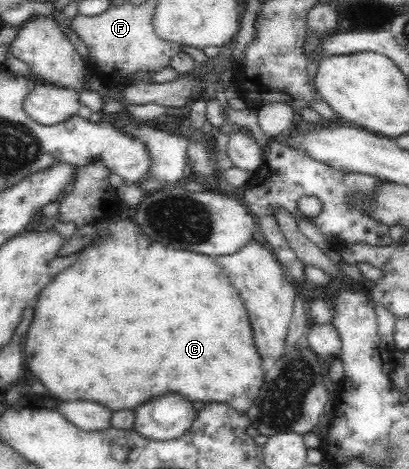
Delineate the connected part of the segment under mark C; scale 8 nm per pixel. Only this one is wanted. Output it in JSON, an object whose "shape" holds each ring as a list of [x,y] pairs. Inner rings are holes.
{"shape":[[[128,220],[101,221],[97,226],[100,232],[105,231],[109,237],[98,242],[97,245],[86,246],[79,251],[77,259],[68,268],[61,270],[36,298],[33,306],[34,319],[24,336],[26,343],[24,357],[28,362],[30,372],[38,376],[37,380],[44,382],[44,386],[48,388],[52,396],[62,401],[92,400],[112,411],[133,409],[135,406],[148,402],[154,396],[162,396],[168,392],[182,394],[184,398],[192,402],[226,403],[237,411],[247,411],[258,396],[265,374],[262,370],[262,357],[254,343],[252,325],[244,301],[232,286],[223,268],[214,262],[214,257],[189,250],[176,250],[152,240],[136,223],[128,222]]]}

